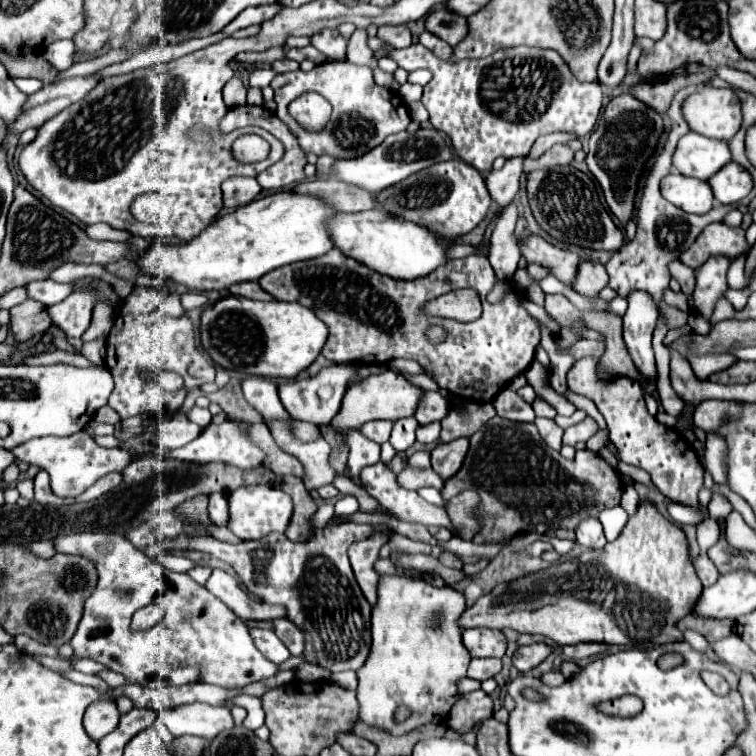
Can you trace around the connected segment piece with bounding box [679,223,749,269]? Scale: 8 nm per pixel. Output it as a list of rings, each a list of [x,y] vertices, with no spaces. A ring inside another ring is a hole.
[[[711,223],[703,229],[697,241],[681,253],[679,261],[691,269],[699,269],[711,255],[725,255],[735,261],[739,255],[749,251],[745,231],[741,227],[727,227],[723,223]]]

